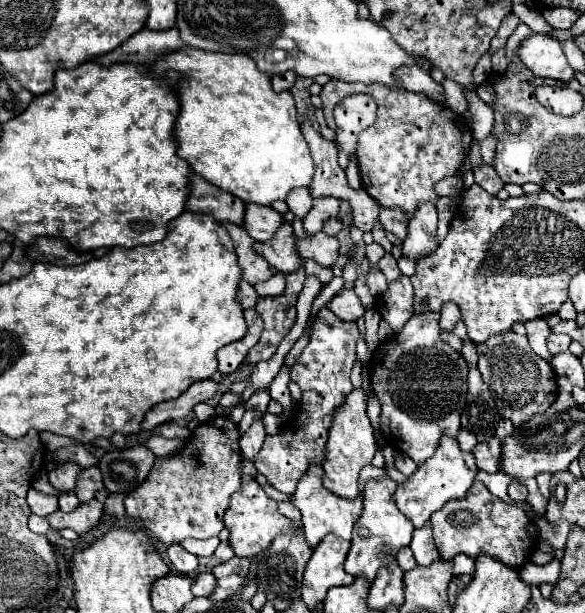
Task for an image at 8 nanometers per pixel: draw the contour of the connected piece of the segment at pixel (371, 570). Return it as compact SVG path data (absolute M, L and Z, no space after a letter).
M371 478L365 484L365 500L363 500L363 512L357 518L355 526L353 526L353 538L351 538L351 550L347 554L347 562L345 562L345 570L353 576L365 574L369 582L373 582L377 570L389 562L395 560L399 548L409 546L411 542L411 534L413 534L413 524L407 516L403 516L393 500L393 492L395 492L397 484L389 478Z

